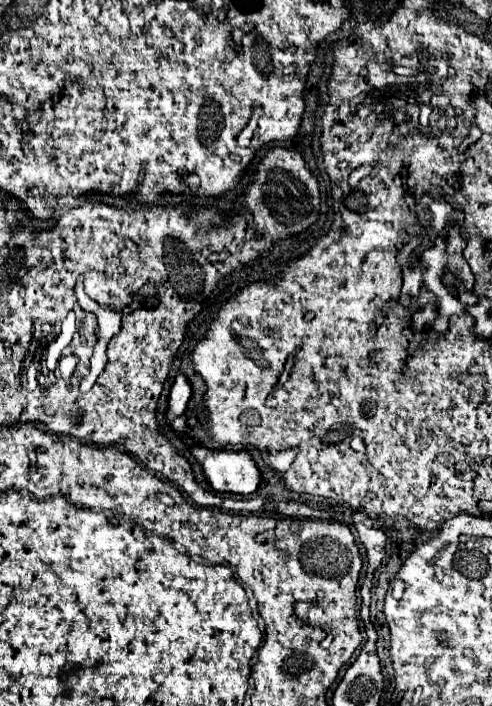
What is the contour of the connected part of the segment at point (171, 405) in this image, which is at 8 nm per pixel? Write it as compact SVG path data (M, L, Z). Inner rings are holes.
M178 375L176 383L172 385L170 399L168 399L168 413L166 413L168 423L176 423L176 417L184 415L190 397L192 397L192 385L190 385L190 381L184 375Z

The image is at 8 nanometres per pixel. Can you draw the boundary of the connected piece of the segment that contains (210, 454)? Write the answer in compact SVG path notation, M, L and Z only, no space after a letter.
M192 451L206 479L218 493L250 495L258 489L262 473L248 451Z

